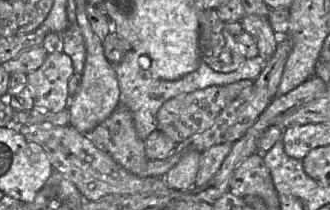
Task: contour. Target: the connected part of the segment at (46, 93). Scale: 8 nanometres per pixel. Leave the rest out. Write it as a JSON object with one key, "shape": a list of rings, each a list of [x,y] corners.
{"shape":[[[64,51],[48,54],[39,68],[27,75],[34,107],[55,113],[68,108],[68,83],[73,74],[72,60]]]}

